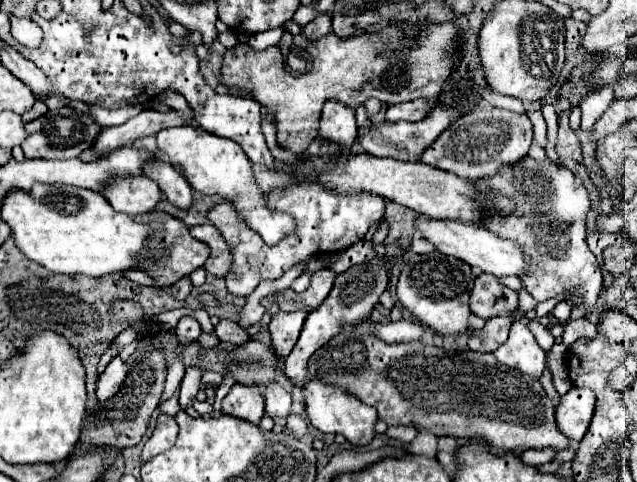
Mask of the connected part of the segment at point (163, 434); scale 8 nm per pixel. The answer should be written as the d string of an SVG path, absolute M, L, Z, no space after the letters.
M160 414L156 430L154 430L152 438L150 438L150 440L146 442L146 446L144 446L142 460L146 462L146 460L150 460L152 456L168 450L168 448L174 444L176 436L178 436L178 424L176 424L176 420L174 420L172 416Z

